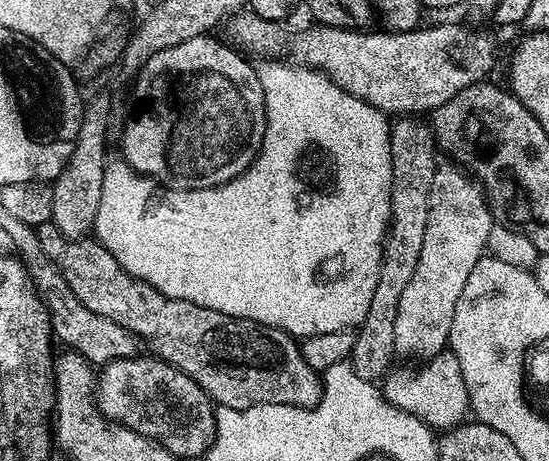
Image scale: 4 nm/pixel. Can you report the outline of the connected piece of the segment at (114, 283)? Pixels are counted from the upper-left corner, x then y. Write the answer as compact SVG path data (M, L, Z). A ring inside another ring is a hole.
M52 221L42 222L37 229L45 256L60 270L74 295L85 304L85 307L98 316L113 320L121 328L135 334L146 345L148 342L158 357L188 374L210 396L212 403L244 410L250 406L258 406L261 402L276 402L290 406L316 406L319 402L319 397L323 395L320 375L305 362L299 342L284 330L260 326L258 322L225 316L225 312L198 306L189 300L165 296L147 282L132 278L97 240L68 240Z

